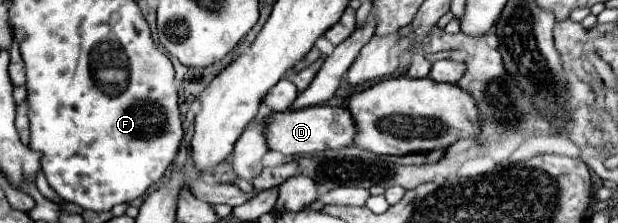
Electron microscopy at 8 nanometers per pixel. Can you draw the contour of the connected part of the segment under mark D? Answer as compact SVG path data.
M309 106L299 110L285 110L285 112L271 112L263 118L263 136L269 150L281 152L285 156L295 154L313 154L327 148L345 148L351 146L355 134L355 124L351 114L345 108L333 106Z

